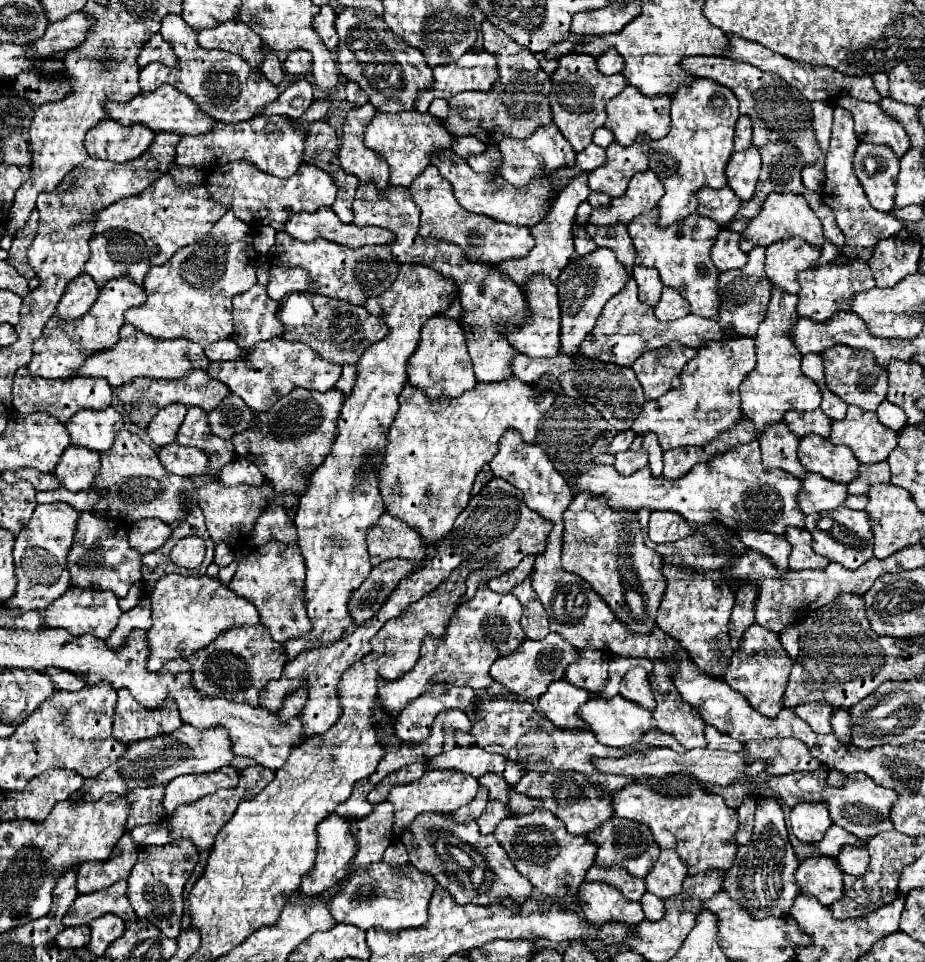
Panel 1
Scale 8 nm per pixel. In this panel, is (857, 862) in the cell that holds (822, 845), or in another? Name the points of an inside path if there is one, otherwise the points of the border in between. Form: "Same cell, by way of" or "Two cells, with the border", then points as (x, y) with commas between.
Two cells, with the border (836, 859), (836, 857), (841, 853), (841, 850), (844, 847), (848, 847), (848, 845), (869, 845)

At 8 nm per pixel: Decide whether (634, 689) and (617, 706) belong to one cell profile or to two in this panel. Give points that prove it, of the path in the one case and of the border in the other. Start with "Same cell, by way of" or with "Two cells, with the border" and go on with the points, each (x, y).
Two cells, with the border (619, 694), (621, 696), (624, 696), (627, 700), (637, 701), (637, 704), (642, 704), (645, 708), (649, 708), (649, 710), (652, 711)

